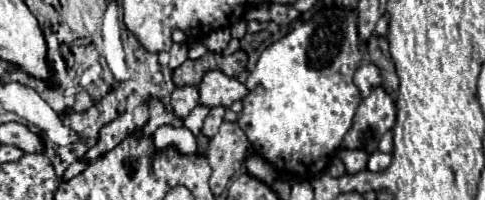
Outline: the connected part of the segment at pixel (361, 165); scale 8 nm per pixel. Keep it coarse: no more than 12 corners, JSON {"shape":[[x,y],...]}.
{"shape":[[341,149],[349,175],[363,171],[367,167],[365,151]]}

